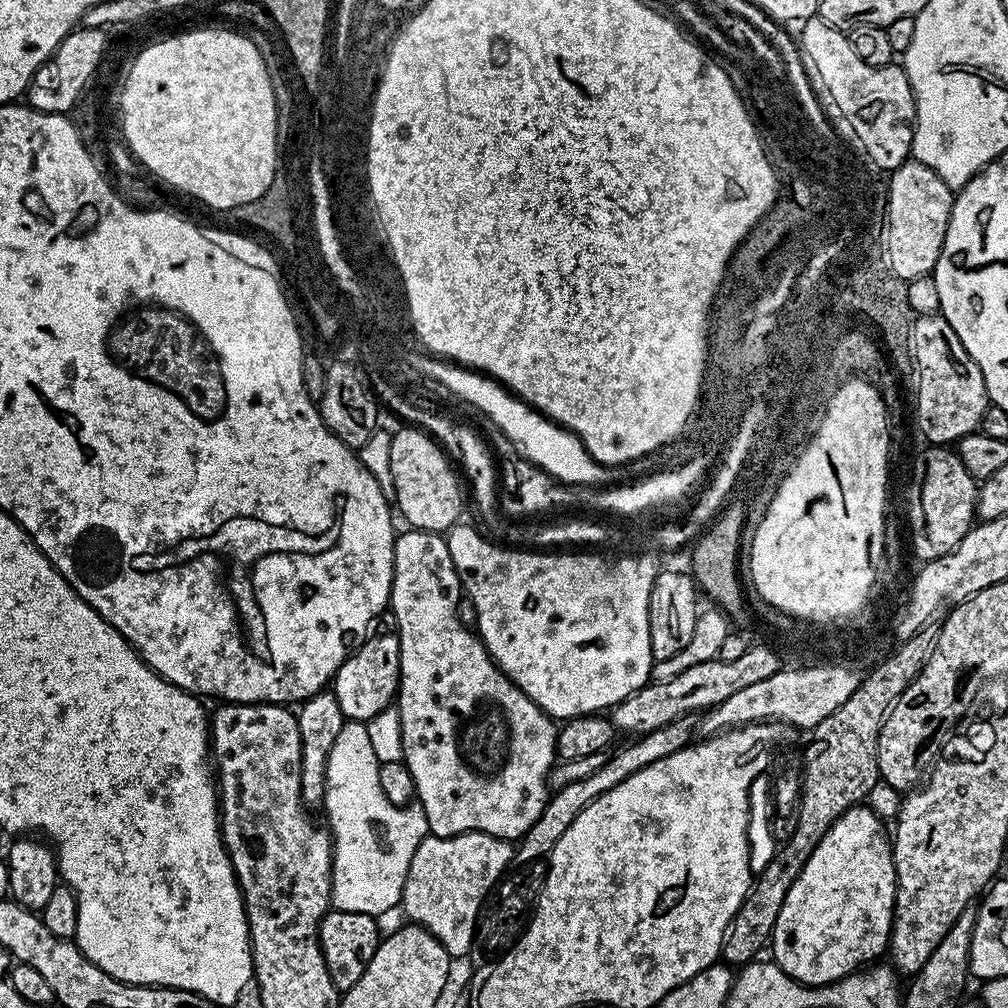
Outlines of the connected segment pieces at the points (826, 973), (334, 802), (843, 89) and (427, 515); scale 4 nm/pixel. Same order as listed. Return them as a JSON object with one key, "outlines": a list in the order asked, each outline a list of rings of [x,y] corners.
{"outlines":[[[[868,806],[846,810],[832,823],[806,862],[802,874],[790,886],[778,920],[774,924],[771,959],[791,980],[819,986],[835,984],[845,976],[871,965],[890,948],[892,915],[896,909],[896,867],[892,861],[892,840],[884,833],[885,821]]],[[[345,722],[326,762],[322,805],[332,834],[331,907],[377,918],[401,903],[410,858],[414,858],[414,850],[429,835],[428,819],[420,803],[391,804],[386,794],[382,794],[378,782],[380,766],[370,743],[367,723]]],[[[819,14],[811,16],[799,25],[798,47],[800,60],[804,64],[809,77],[816,79],[823,89],[833,95],[843,108],[845,116],[852,121],[853,127],[864,136],[865,143],[862,147],[877,163],[878,167],[890,166],[896,168],[909,159],[912,150],[912,129],[916,123],[916,99],[912,93],[912,87],[908,81],[908,73],[903,67],[895,63],[884,68],[871,68],[854,54],[854,46],[850,46],[847,35],[841,29],[830,26]]],[[[404,426],[401,427],[401,429],[401,432],[398,432],[398,430],[392,432],[392,441],[390,442],[390,470],[394,474],[394,486],[396,487],[396,498],[394,501],[395,507],[398,509],[398,512],[398,507],[400,507],[401,514],[404,515],[410,523],[412,523],[409,525],[411,525],[413,529],[421,532],[439,532],[441,534],[447,533],[448,529],[461,519],[460,507],[462,507],[464,504],[463,498],[460,497],[460,484],[458,481],[456,481],[456,472],[454,469],[452,469],[451,462],[453,463],[453,461],[449,459],[444,449],[441,448],[431,436],[427,436],[427,434],[421,432],[420,429],[411,426]]]]}

